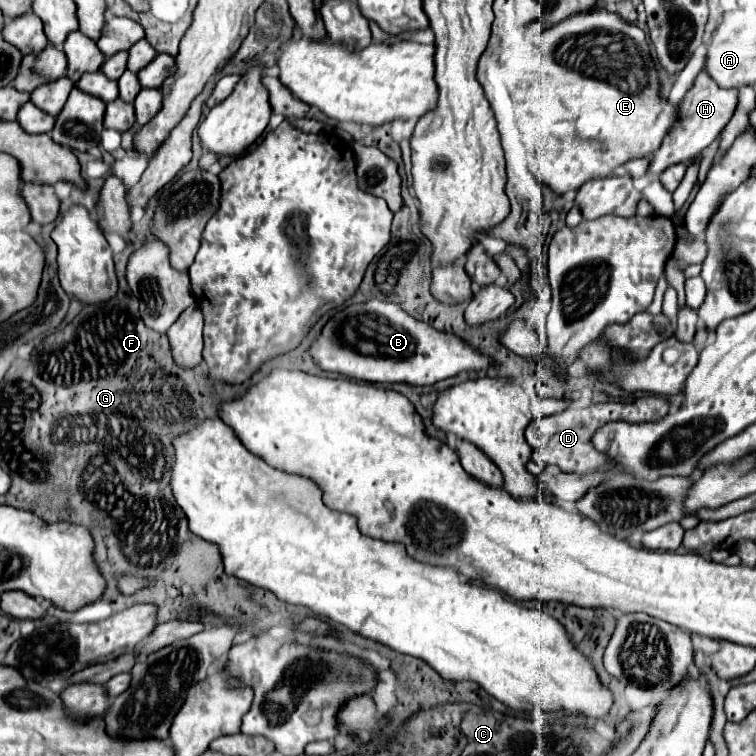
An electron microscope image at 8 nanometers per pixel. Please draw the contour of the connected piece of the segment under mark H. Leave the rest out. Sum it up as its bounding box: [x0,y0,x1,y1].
[648,70,738,176]

